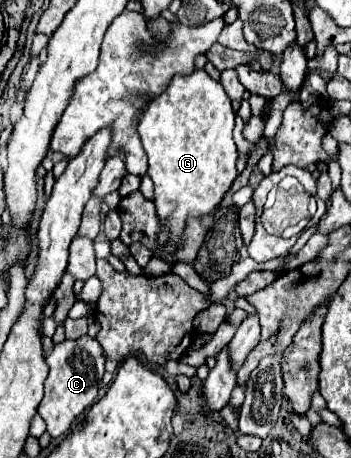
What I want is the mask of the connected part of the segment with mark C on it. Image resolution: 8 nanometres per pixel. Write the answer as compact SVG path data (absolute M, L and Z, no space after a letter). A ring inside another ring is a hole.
M83 335L73 341L65 339L57 343L45 361L49 365L49 377L45 381L45 397L37 411L45 419L51 437L57 437L71 427L71 423L79 413L83 413L89 405L95 403L101 377L105 373L105 357L103 357L103 347L95 337Z

